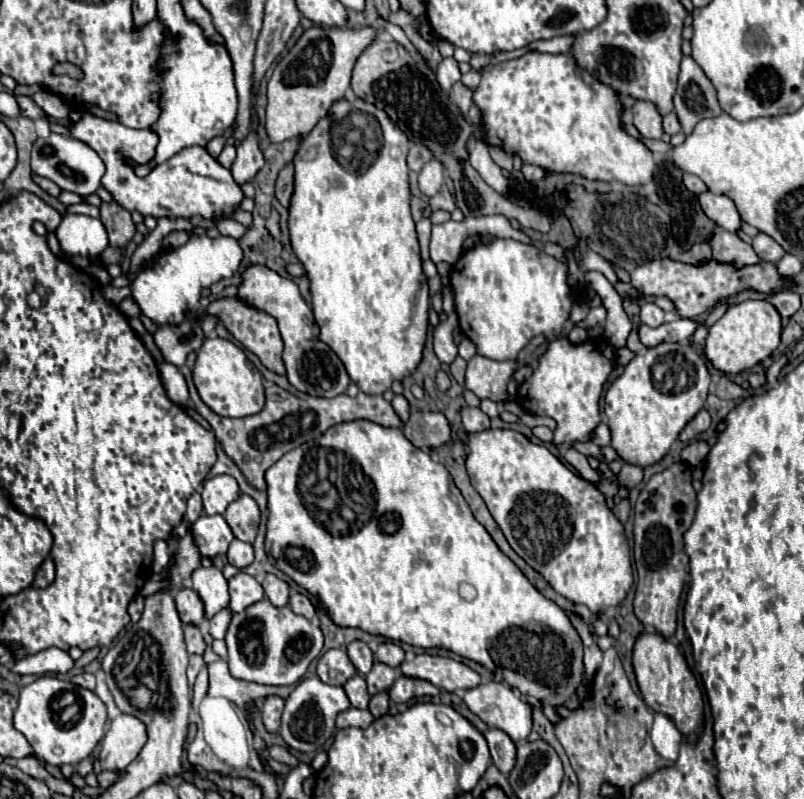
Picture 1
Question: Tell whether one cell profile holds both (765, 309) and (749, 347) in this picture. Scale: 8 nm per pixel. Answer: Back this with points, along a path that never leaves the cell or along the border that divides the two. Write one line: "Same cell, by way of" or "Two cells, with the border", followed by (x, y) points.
Same cell, by way of (760, 314), (753, 343)

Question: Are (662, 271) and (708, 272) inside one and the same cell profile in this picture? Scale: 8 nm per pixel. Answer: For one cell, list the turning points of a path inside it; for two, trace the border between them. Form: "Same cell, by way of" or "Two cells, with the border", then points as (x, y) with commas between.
Same cell, by way of (686, 279)

